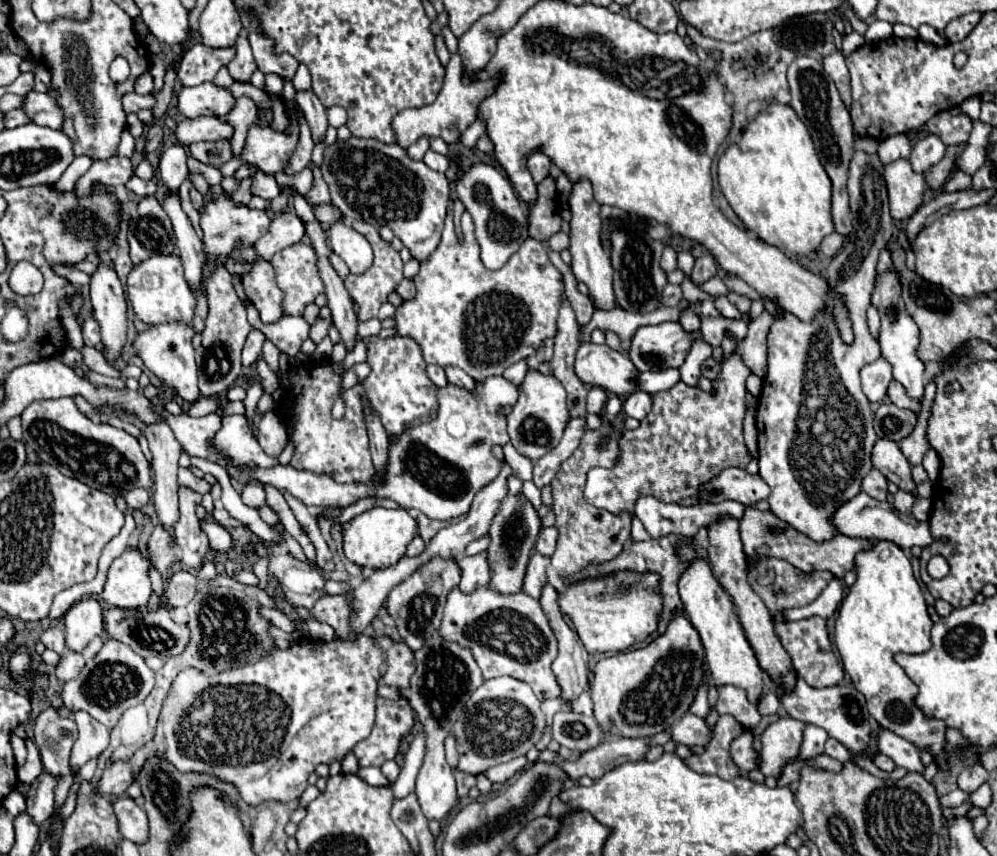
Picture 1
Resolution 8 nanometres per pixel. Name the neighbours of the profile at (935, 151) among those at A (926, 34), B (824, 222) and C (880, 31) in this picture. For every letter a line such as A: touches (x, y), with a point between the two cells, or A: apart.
A: apart
B: apart
C: apart

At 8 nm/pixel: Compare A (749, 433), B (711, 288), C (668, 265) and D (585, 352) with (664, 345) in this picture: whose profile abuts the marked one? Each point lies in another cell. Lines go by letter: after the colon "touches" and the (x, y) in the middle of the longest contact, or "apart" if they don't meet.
A: apart
B: apart
C: apart
D: touches (632, 363)

